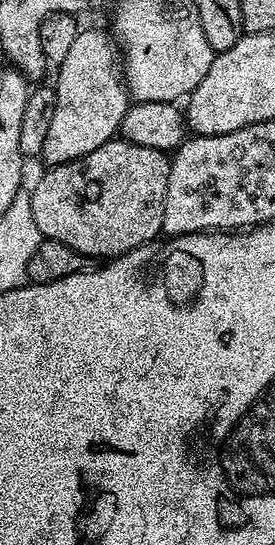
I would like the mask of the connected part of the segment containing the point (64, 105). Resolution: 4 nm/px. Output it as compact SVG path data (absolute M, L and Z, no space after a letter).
M79 29L68 56L64 56L64 60L56 66L58 82L53 83L56 112L44 140L41 161L50 166L61 166L63 162L88 156L88 152L96 152L96 148L111 141L121 131L132 99L126 89L119 58L119 47L107 31L105 34L102 30Z

